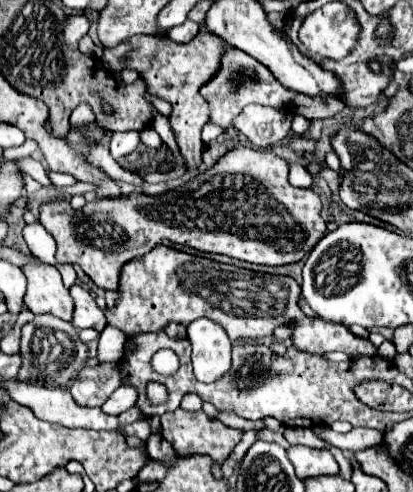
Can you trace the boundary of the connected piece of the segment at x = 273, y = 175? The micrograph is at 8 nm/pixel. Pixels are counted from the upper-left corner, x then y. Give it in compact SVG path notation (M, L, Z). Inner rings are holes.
M237 144L225 156L221 156L213 168L165 194L149 196L143 192L131 192L117 198L99 198L91 204L85 204L83 210L73 210L67 198L53 198L41 204L39 222L57 242L55 258L59 262L79 265L88 276L94 275L91 280L105 290L119 290L121 268L133 258L153 250L165 238L173 244L189 246L207 254L225 254L265 266L285 266L307 256L311 248L327 234L327 226L321 218L323 202L319 194L311 188L291 186L287 172L287 162L277 154Z

